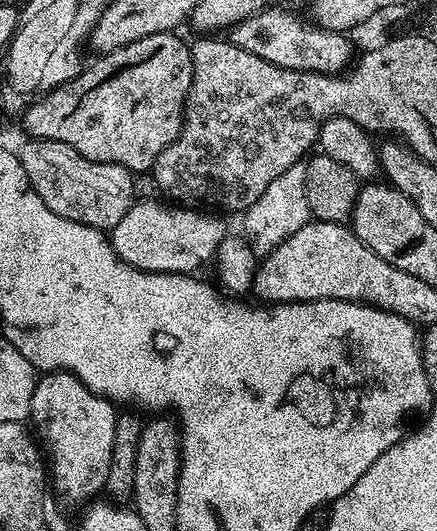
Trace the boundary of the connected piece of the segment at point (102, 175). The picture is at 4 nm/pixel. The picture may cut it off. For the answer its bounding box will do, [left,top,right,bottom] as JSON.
[17,140,136,232]

